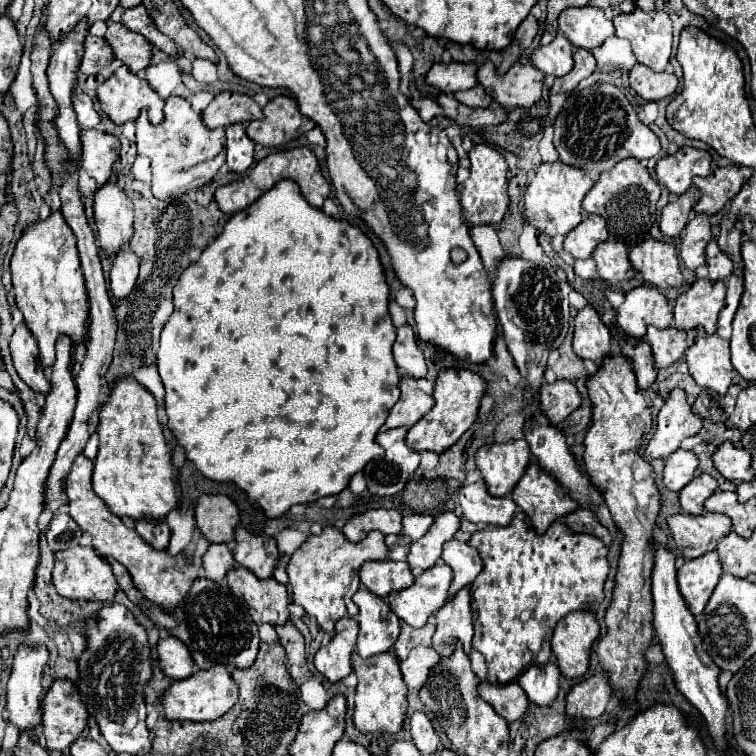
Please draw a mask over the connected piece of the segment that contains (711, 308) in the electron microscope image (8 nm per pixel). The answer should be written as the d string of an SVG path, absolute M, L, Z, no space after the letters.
M696 279L678 299L674 307L674 321L678 329L690 331L704 327L708 335L718 329L718 313L724 305L726 285L722 281Z

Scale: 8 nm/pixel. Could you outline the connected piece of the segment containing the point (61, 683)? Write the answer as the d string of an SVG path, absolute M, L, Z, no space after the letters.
M58 679L42 701L42 733L48 751L68 749L84 731L88 711L72 681Z

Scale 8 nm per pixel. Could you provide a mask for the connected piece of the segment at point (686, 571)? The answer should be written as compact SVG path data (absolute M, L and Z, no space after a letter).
M710 551L698 559L686 561L678 569L678 587L694 615L700 615L722 577L722 565L716 551Z

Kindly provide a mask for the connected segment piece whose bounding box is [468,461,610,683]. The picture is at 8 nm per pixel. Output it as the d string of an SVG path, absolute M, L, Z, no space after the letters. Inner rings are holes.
M538 461L528 465L512 491L512 499L530 517L534 528L519 514L508 527L490 525L476 531L468 541L478 549L484 563L470 595L476 631L474 649L486 657L490 683L514 681L528 665L546 663L552 653L550 639L556 623L572 611L594 611L604 599L602 589L610 571L608 547L598 537L570 531L564 523L562 517L580 505Z

